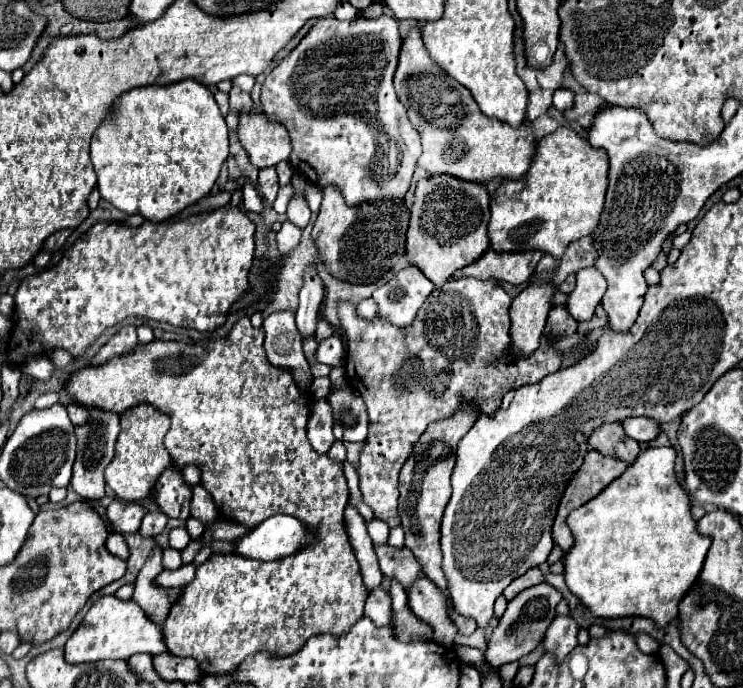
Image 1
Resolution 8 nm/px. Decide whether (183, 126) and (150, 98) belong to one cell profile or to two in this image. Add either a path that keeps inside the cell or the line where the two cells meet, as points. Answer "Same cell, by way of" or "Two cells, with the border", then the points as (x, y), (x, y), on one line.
Same cell, by way of (186, 118)

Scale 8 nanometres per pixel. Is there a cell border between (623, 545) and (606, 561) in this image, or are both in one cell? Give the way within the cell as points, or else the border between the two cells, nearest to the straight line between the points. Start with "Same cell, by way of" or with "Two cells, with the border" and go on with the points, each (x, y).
Same cell, by way of (613, 551)

